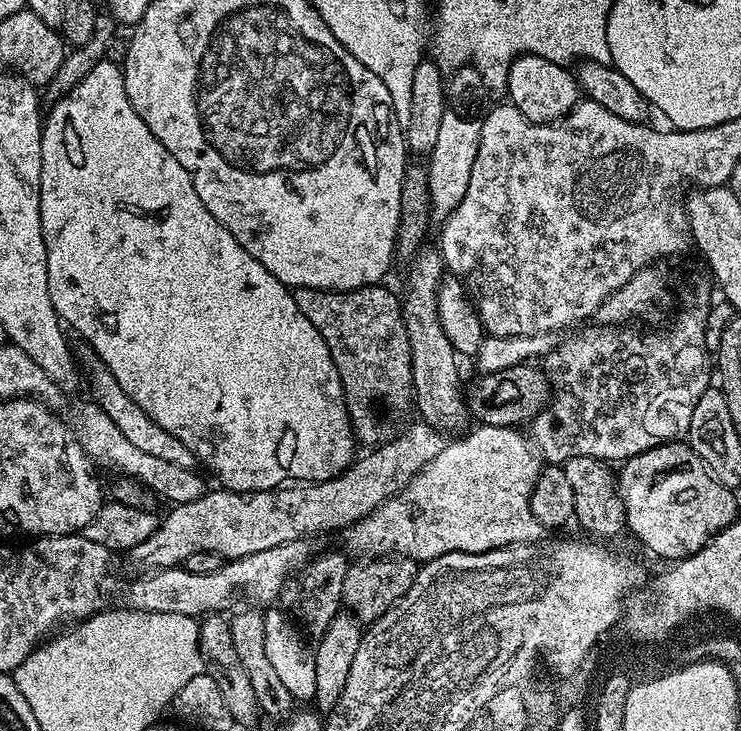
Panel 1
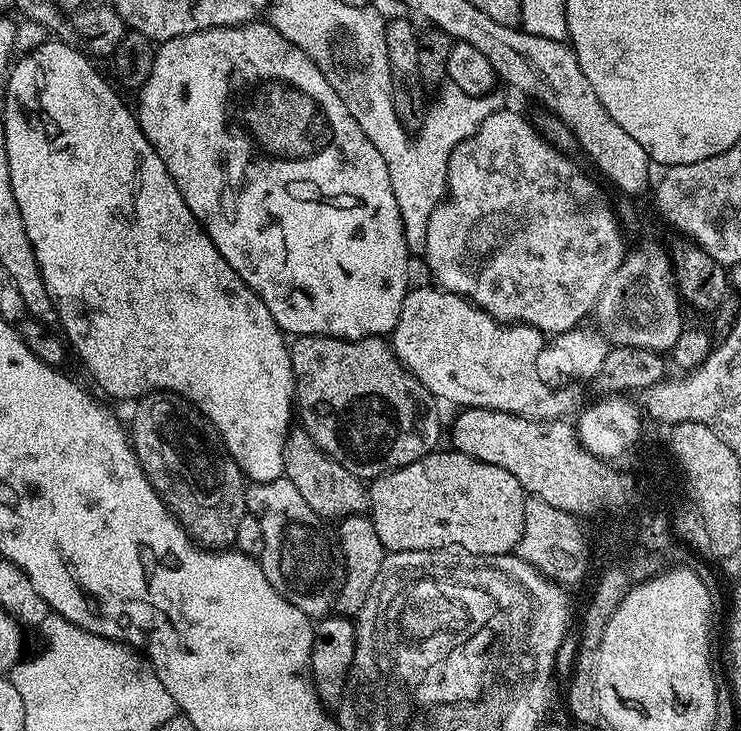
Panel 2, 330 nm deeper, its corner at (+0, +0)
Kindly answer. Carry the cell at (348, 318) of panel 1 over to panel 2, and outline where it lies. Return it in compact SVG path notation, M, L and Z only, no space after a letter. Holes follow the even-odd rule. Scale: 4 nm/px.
M298 336L290 344L290 362L292 373L296 379L295 407L298 409L298 420L301 420L303 431L308 433L315 444L325 452L334 462L346 466L350 474L354 474L359 480L371 482L377 476L385 476L399 468L405 468L410 462L427 456L437 447L440 440L440 408L437 397L426 386L422 386L420 379L405 368L403 361L396 356L396 349L387 339L378 336L367 336L361 340L343 340L337 336Z

